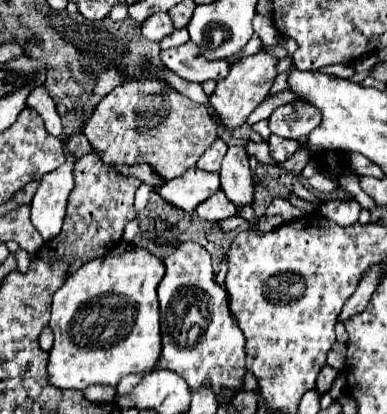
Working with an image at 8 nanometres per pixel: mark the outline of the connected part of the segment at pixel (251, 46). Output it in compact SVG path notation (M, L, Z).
M253 33L253 37L249 39L249 43L245 45L245 49L241 49L237 55L229 57L229 63L235 63L235 61L239 61L243 57L249 57L249 55L255 55L255 53L259 53L259 49L261 49L261 39L259 39L257 33Z

